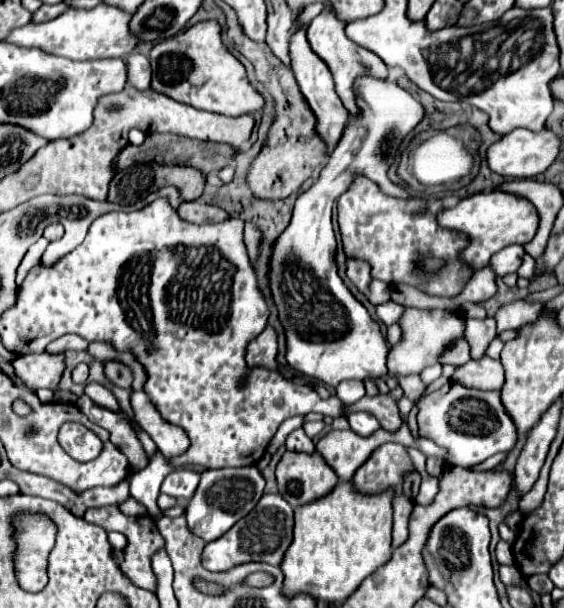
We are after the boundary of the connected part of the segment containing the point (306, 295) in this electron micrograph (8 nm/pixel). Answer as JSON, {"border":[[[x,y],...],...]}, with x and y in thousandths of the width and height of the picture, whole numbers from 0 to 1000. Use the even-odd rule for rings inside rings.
{"border":[[[640,127],[629,137],[629,160],[637,186],[619,192],[566,298],[530,321],[516,367],[505,387],[491,393],[480,419],[480,479],[495,525],[509,544],[509,597],[534,617],[566,623],[587,637],[598,637],[612,623],[679,620],[690,581],[668,528],[658,525],[598,452],[587,340],[637,288],[665,298],[693,324],[729,324],[715,308],[690,298],[686,271],[704,255],[707,235],[754,192],[750,173],[697,133]]]}

